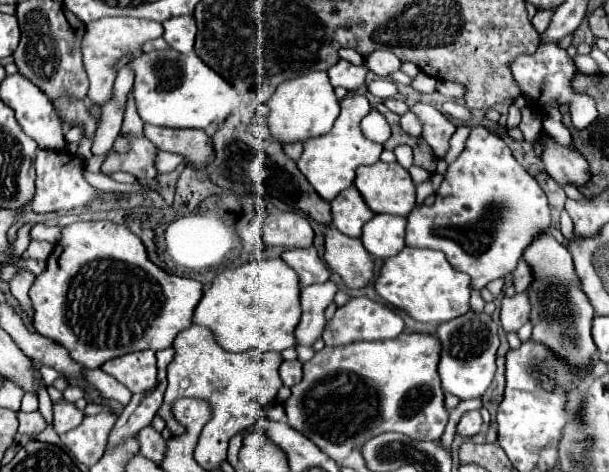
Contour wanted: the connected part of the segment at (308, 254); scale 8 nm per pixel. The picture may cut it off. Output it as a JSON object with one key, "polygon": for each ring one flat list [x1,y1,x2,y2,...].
{"polygon":[[314,247,308,249,288,249,282,253,282,259,298,273,300,285,312,285,312,283,324,283,330,277,330,271,326,263,318,257]]}

